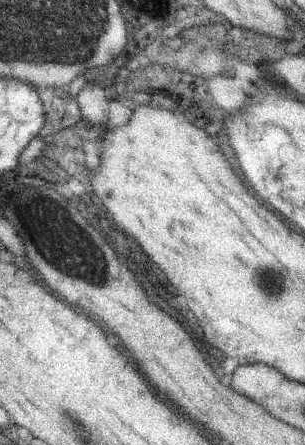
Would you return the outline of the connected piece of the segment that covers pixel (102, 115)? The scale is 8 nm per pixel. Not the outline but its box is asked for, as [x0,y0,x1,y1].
[76,84,109,127]

